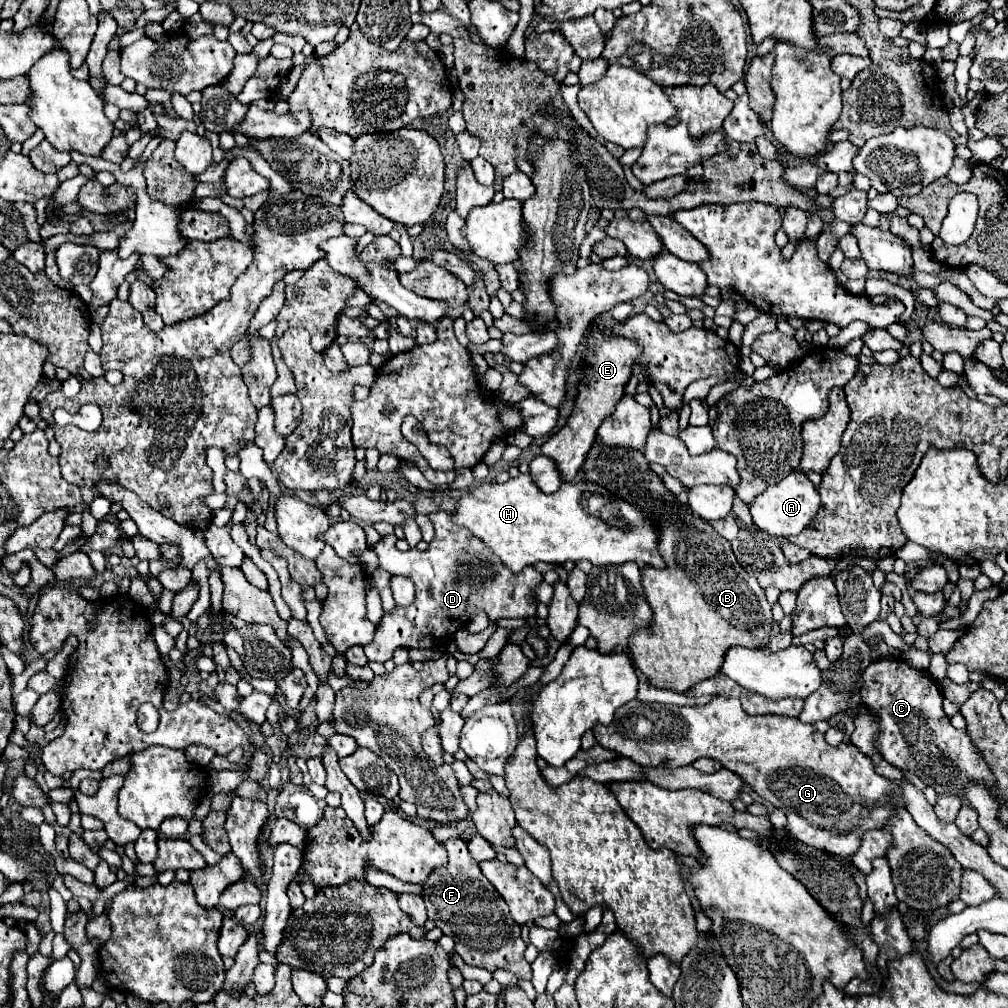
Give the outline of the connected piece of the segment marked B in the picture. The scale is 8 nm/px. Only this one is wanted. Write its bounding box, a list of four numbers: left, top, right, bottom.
[582,437,772,693]

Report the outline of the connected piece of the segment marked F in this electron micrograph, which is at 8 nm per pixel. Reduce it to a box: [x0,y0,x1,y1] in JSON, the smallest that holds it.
[422,839,532,979]

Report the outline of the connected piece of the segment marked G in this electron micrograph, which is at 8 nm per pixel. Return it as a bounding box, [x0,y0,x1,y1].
[592,697,904,859]

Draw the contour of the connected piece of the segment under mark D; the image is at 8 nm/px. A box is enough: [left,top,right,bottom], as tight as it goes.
[364,513,542,663]

